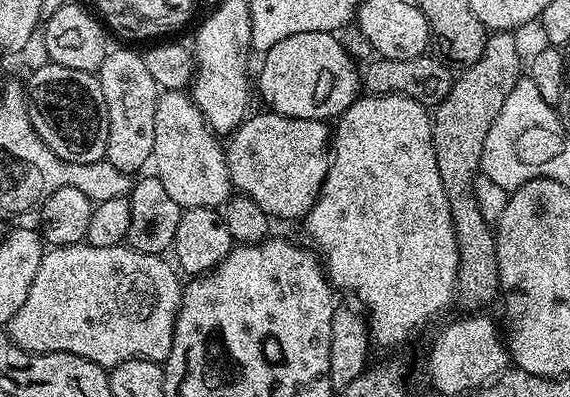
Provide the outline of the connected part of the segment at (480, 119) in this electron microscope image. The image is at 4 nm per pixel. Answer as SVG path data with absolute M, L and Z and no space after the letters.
M510 32L491 33L480 60L465 67L462 75L451 81L448 96L432 110L436 168L440 168L440 180L448 196L454 235L458 241L456 298L459 303L462 301L466 312L485 311L485 306L492 305L494 297L500 294L496 234L478 207L475 183L476 175L482 169L484 140L488 140L488 131L492 129L500 108L504 108L508 92L512 92L524 70L523 59L522 62L518 59L518 42L514 37Z

